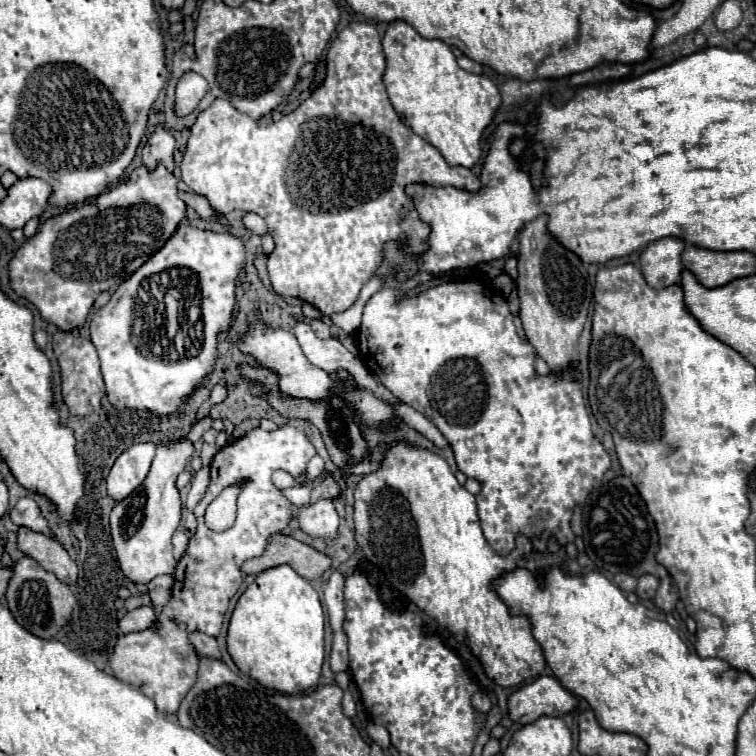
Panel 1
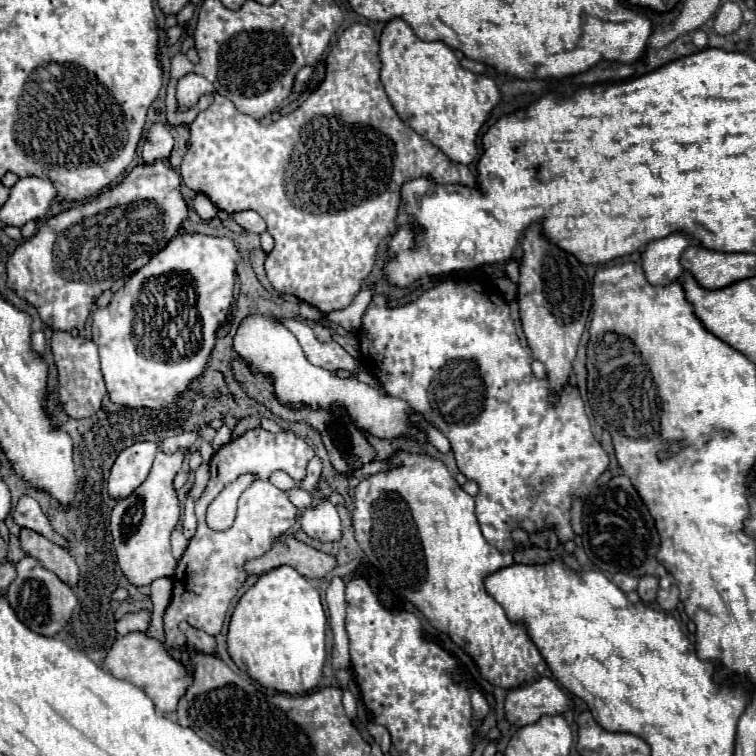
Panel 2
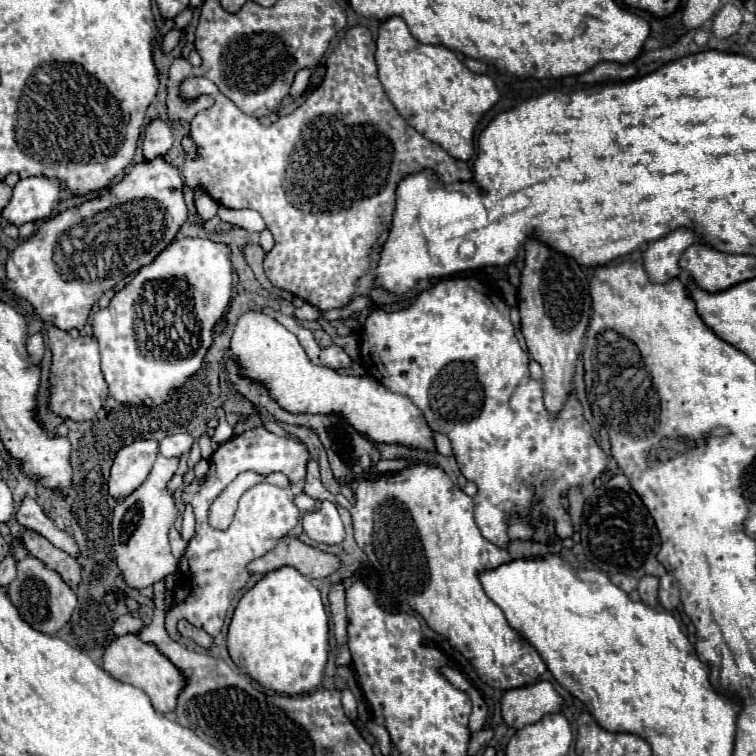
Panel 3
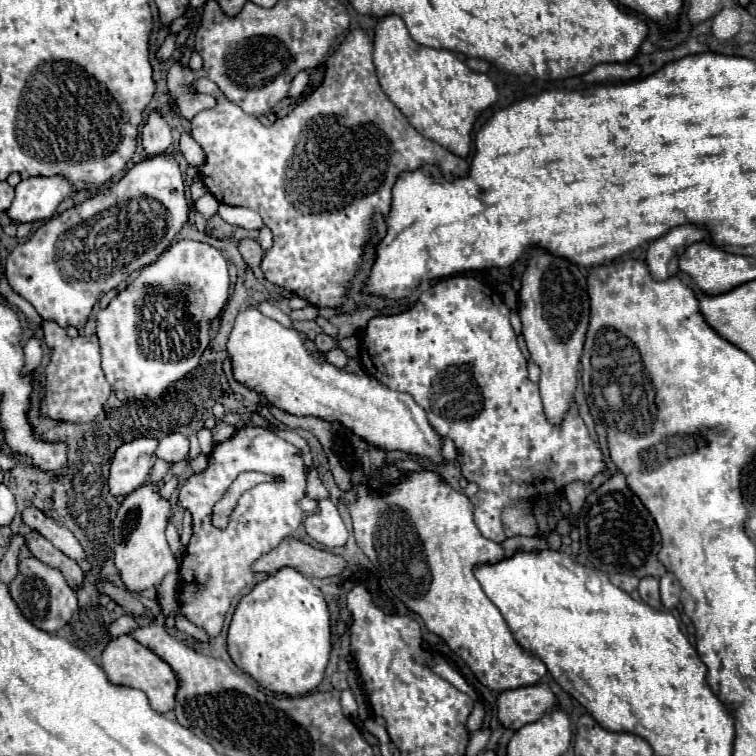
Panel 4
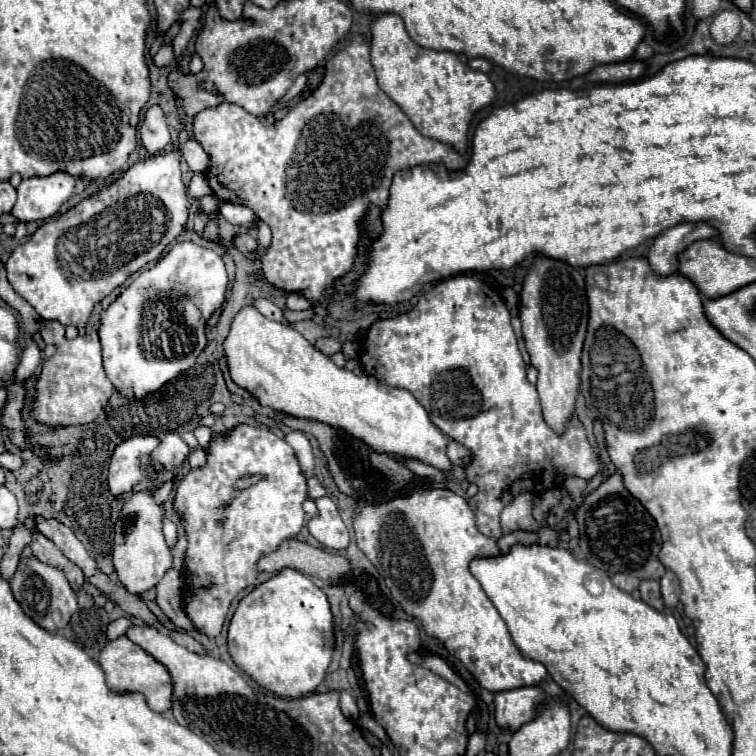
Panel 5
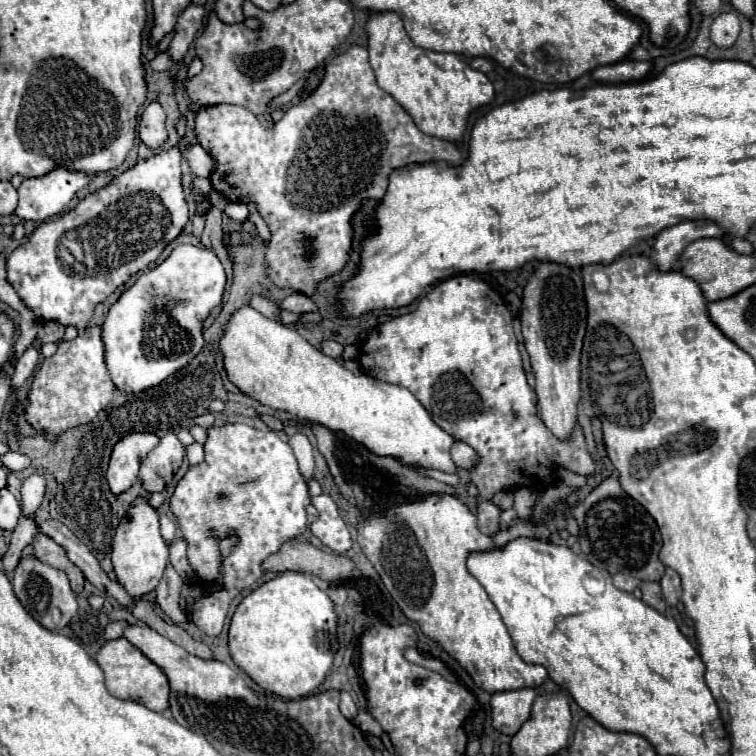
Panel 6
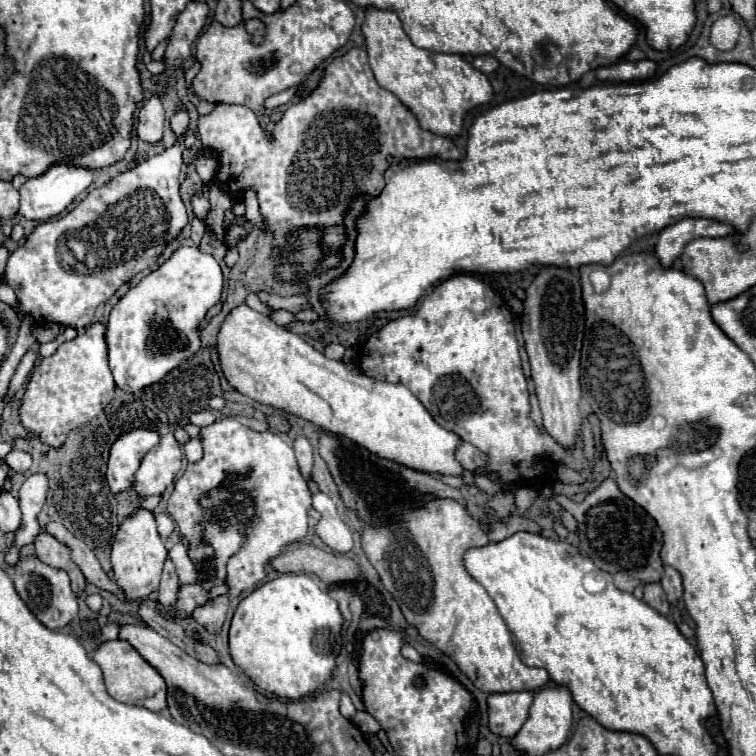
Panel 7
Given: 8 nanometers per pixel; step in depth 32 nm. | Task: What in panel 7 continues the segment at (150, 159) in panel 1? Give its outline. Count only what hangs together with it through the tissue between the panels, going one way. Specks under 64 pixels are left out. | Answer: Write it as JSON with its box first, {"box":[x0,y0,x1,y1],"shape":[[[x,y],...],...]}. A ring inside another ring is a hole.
{"box":[136,92,164,142],"shape":[[[162,92],[154,94],[146,100],[146,104],[138,112],[136,134],[146,142],[158,142],[164,132],[164,108],[162,108]]]}

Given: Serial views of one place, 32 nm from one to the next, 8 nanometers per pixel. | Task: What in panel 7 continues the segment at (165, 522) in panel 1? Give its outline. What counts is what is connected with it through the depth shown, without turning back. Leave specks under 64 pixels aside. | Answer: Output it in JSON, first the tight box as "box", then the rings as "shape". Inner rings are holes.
{"box":[112,510,168,602],"shape":[[[136,510],[130,518],[124,520],[124,524],[118,528],[112,544],[112,570],[114,580],[122,588],[128,602],[142,602],[146,600],[154,590],[158,590],[162,564],[168,556],[168,550],[164,548],[160,534],[154,524],[154,516],[146,510]]]}

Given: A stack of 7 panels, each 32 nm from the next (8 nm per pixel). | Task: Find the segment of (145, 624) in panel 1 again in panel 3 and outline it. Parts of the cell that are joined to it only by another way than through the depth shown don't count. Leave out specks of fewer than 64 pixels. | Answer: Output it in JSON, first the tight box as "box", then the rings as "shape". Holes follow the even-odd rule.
{"box":[112,614,142,636],"shape":[[[124,614],[120,616],[114,626],[112,626],[112,632],[114,636],[124,636],[124,634],[132,634],[132,632],[138,632],[142,628],[142,620],[138,616],[132,616],[132,614]]]}

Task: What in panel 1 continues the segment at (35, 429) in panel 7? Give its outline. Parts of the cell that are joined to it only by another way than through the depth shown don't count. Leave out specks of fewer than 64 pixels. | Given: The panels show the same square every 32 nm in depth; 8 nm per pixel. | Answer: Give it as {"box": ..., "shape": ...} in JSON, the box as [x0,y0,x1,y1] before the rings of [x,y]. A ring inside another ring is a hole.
{"box":[52,332,106,416],"shape":[[[56,332],[52,336],[52,348],[60,366],[60,378],[62,378],[62,398],[68,406],[68,412],[74,416],[88,416],[94,410],[100,408],[100,400],[106,394],[102,372],[100,372],[100,360],[94,344],[86,338],[72,336],[70,332]]]}

